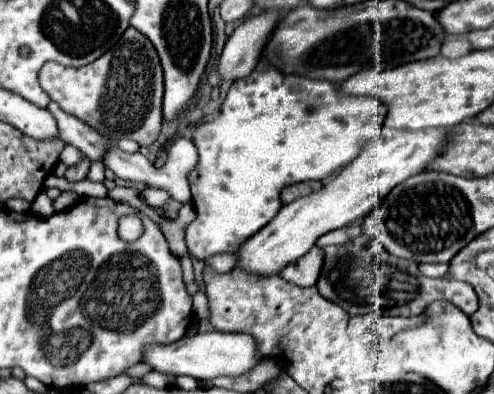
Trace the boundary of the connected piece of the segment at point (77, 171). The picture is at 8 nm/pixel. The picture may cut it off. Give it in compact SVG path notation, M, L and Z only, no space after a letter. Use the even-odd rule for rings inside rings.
M83 159L81 163L77 163L77 165L73 165L73 167L69 167L69 169L67 169L65 179L67 179L67 181L71 181L71 183L75 183L75 181L85 179L85 177L87 177L87 173L89 173L89 159Z

